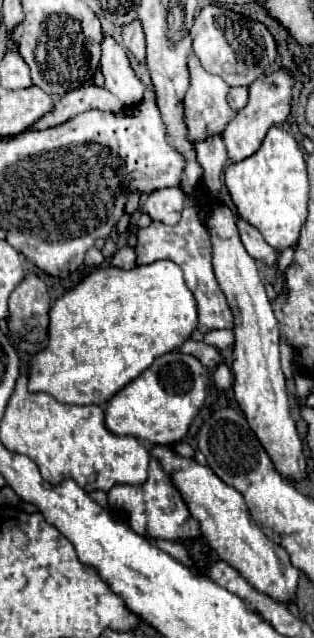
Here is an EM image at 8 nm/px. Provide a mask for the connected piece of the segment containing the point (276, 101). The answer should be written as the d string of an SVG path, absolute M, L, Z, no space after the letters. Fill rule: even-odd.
M289 71L267 73L249 85L249 103L243 107L243 111L237 111L235 119L223 131L223 143L227 147L231 163L251 157L261 147L269 127L279 125L287 119L291 105L291 87L293 87L293 77Z

